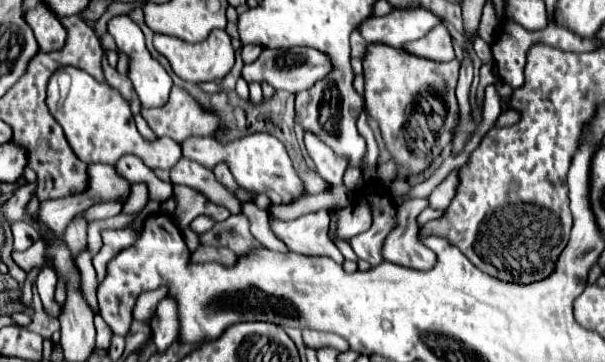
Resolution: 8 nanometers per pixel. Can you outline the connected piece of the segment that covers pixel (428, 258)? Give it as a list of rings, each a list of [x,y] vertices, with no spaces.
[[[406,199],[398,209],[400,227],[396,227],[388,241],[384,241],[384,259],[402,267],[428,271],[436,263],[436,255],[416,241],[416,217],[428,207],[428,199]]]

